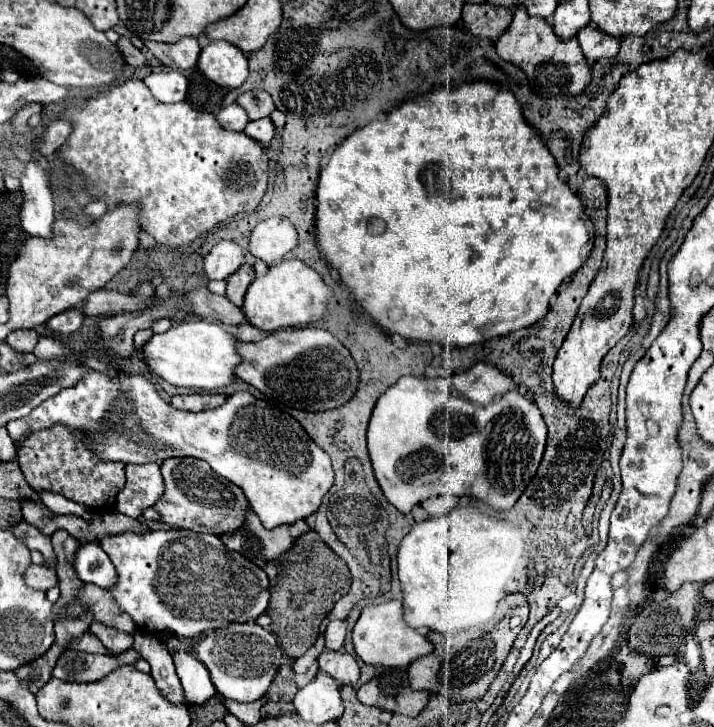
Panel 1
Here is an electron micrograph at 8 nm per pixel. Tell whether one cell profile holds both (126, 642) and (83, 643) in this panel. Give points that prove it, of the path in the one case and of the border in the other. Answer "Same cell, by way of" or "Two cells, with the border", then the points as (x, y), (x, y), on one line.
Two cells, with the border (90, 629), (99, 638), (99, 641), (102, 642), (102, 644), (106, 647), (107, 655)

